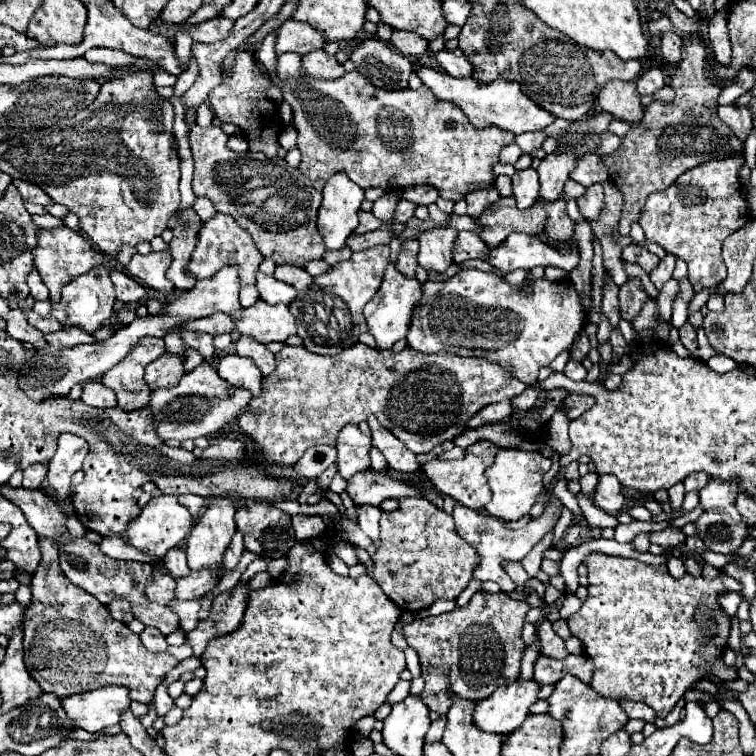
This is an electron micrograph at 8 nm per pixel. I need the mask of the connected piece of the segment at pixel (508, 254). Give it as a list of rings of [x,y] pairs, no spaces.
[[[511,233],[499,247],[491,249],[487,259],[493,267],[499,267],[503,273],[511,273],[515,269],[531,271],[533,267],[559,267],[571,271],[580,261],[579,255],[561,255],[539,237]]]

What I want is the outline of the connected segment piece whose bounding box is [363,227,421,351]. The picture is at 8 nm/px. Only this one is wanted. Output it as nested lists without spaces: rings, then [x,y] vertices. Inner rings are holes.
[[[405,229],[399,237],[393,237],[393,241],[389,243],[391,247],[391,257],[389,257],[389,265],[383,277],[383,283],[377,291],[377,295],[371,299],[371,303],[367,303],[367,307],[363,309],[369,333],[375,337],[377,349],[391,349],[393,343],[397,343],[399,339],[405,339],[407,329],[409,329],[409,321],[411,321],[411,311],[417,305],[419,297],[421,297],[421,283],[417,279],[407,279],[403,277],[397,267],[395,267],[395,257],[399,257],[399,247],[407,241],[407,239],[417,239],[417,235],[421,235],[421,229]]]

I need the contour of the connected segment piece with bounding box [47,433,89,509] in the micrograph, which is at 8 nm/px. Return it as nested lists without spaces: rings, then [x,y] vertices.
[[[61,433],[57,443],[57,451],[49,461],[47,481],[55,489],[53,501],[63,509],[67,503],[71,503],[71,477],[77,469],[81,469],[89,445],[83,437],[73,433]]]

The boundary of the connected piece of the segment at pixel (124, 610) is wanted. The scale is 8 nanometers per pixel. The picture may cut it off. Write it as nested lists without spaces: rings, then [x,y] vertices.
[[[115,599],[111,605],[107,605],[109,609],[109,615],[115,619],[115,621],[121,621],[121,623],[131,623],[133,615],[131,615],[131,605],[123,599]]]

